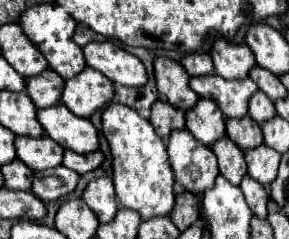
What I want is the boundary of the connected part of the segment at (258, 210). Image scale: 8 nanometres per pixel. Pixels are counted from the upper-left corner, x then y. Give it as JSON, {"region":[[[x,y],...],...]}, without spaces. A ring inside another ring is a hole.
{"region":[[[245,175],[239,187],[241,187],[241,191],[245,195],[245,201],[247,201],[249,209],[253,211],[253,215],[265,219],[265,215],[267,215],[267,199],[269,197],[267,197],[265,189],[261,187],[261,183],[257,183],[255,179],[251,179],[249,175]]]}

